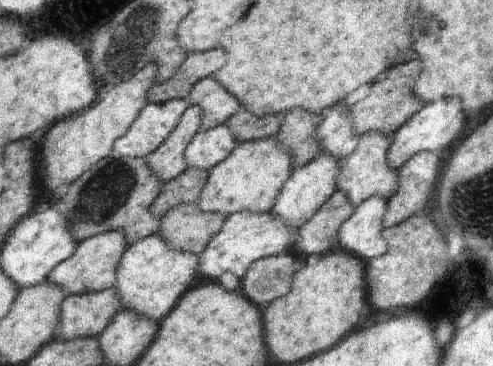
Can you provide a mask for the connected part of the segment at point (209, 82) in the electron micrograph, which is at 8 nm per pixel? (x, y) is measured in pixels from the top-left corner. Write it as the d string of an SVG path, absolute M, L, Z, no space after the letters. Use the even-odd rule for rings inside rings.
M214 77L200 79L192 87L188 98L190 104L199 104L203 108L201 130L211 129L226 123L233 114L244 108L243 104Z

